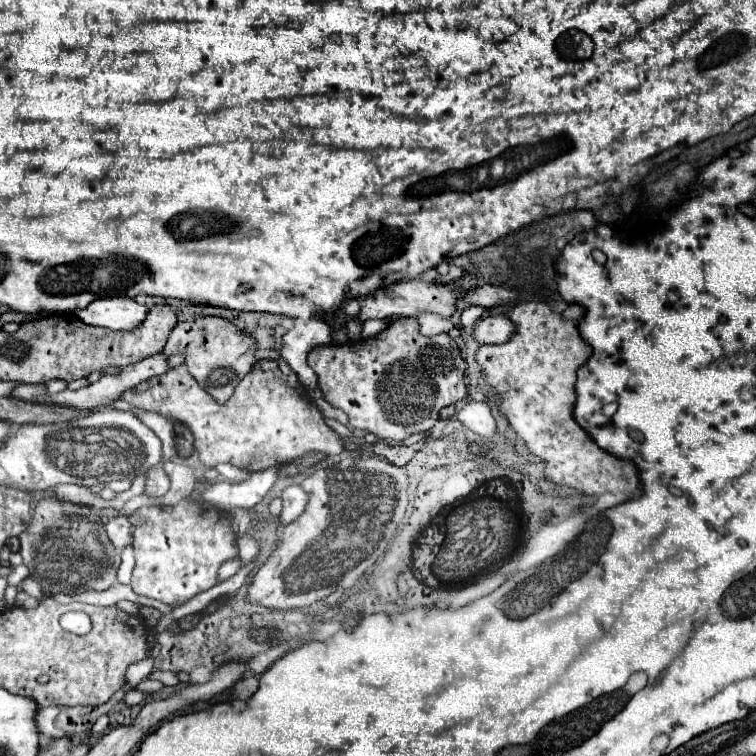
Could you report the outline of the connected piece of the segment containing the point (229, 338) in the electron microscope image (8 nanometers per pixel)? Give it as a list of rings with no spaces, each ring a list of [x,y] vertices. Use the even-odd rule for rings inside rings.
[[[197,317],[193,321],[183,321],[175,325],[163,349],[163,355],[165,357],[171,357],[175,353],[183,355],[185,365],[189,373],[195,377],[195,381],[217,401],[227,401],[233,395],[235,385],[251,371],[255,363],[255,351],[257,341],[239,327],[233,327],[231,321],[219,317]],[[197,325],[209,327],[197,331]]]

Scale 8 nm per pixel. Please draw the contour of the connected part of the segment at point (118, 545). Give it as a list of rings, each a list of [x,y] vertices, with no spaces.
[[[115,517],[115,519],[109,519],[107,525],[105,525],[105,533],[109,537],[109,541],[113,543],[115,551],[123,551],[125,547],[131,545],[131,523],[127,517]]]

